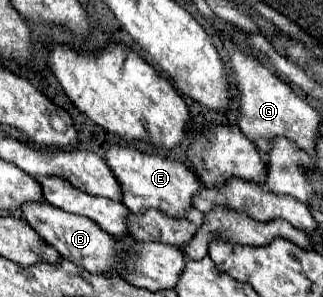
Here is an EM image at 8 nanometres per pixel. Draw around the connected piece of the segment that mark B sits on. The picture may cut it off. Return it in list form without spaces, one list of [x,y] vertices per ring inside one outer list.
[[[34,201],[34,203],[24,203],[20,207],[22,219],[42,235],[42,239],[52,245],[64,259],[70,259],[76,265],[82,265],[90,273],[106,273],[110,277],[120,277],[116,271],[120,267],[120,257],[118,257],[118,243],[114,243],[114,237],[110,237],[106,231],[102,231],[92,219],[86,219],[82,215],[66,213],[46,201]]]

